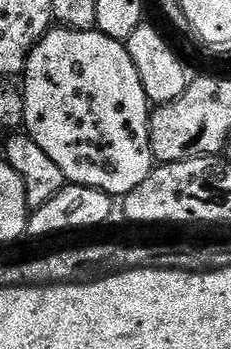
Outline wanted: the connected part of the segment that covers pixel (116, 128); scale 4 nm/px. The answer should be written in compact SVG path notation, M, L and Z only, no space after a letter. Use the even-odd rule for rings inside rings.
M61 25L51 26L50 30L47 31L41 41L32 49L32 53L26 59L26 69L24 72L24 78L21 80L20 90L24 97L24 131L25 134L32 137L32 141L36 141L36 145L40 145L40 149L44 149L44 153L48 153L48 157L52 157L52 161L60 168L60 173L64 173L67 184L75 187L95 187L100 189L104 193L108 193L112 197L124 197L128 193L132 193L132 189L136 189L136 185L140 185L140 181L144 181L144 177L148 177L148 173L152 173L155 169L154 154L152 153L152 145L150 144L150 113L152 110L152 104L148 96L144 93L144 85L140 85L140 73L136 73L136 65L132 65L132 57L128 53L125 42L120 39L113 39L108 37L104 32L100 30L92 31L77 31L71 27L63 27Z

